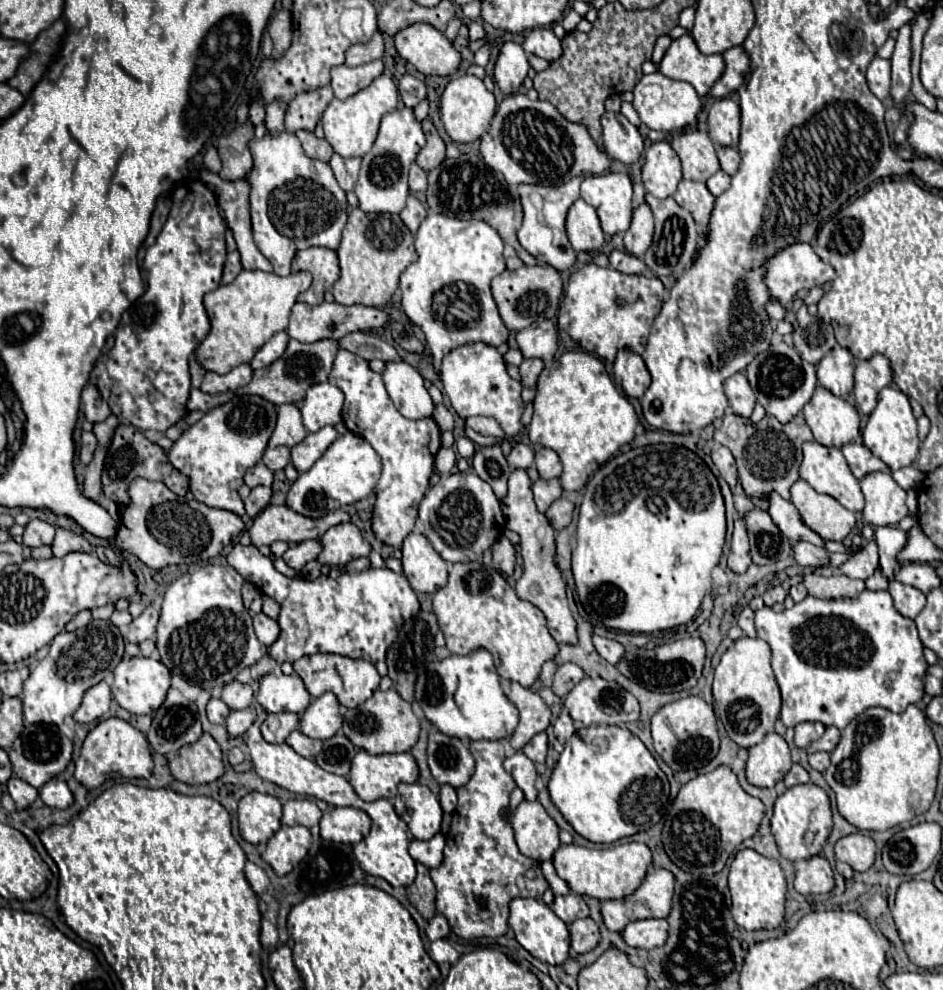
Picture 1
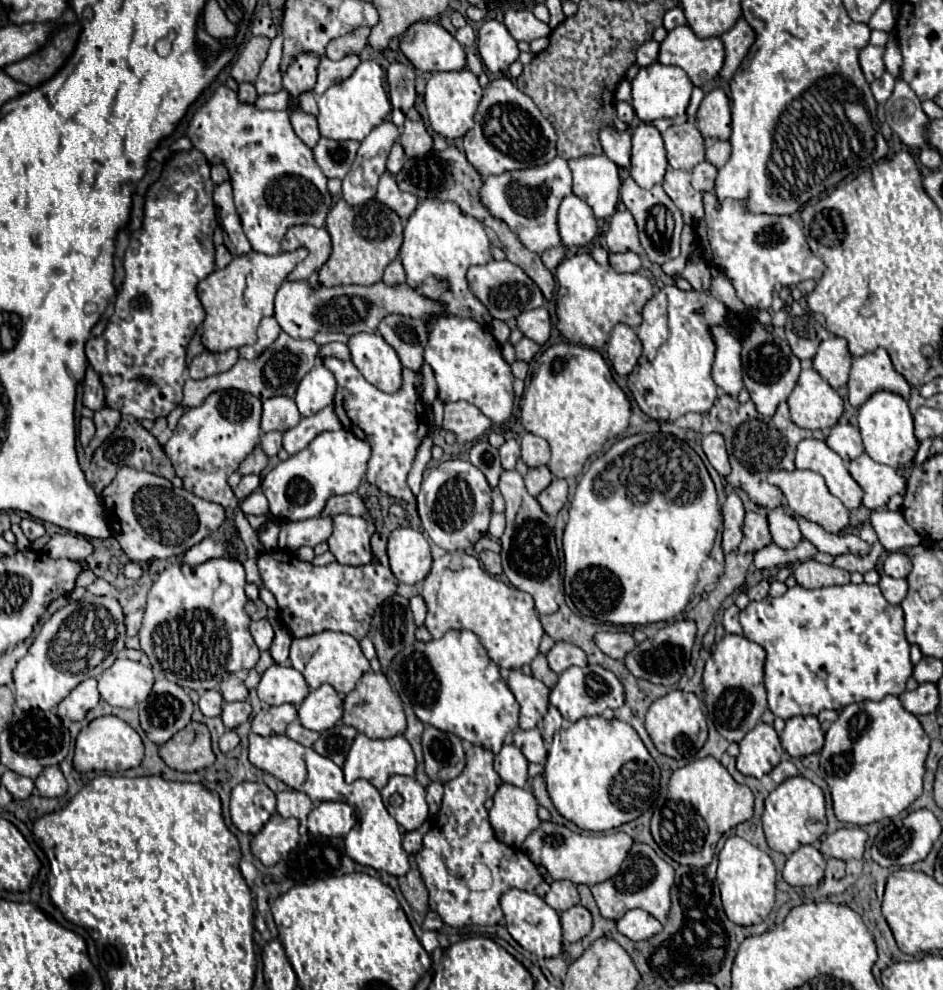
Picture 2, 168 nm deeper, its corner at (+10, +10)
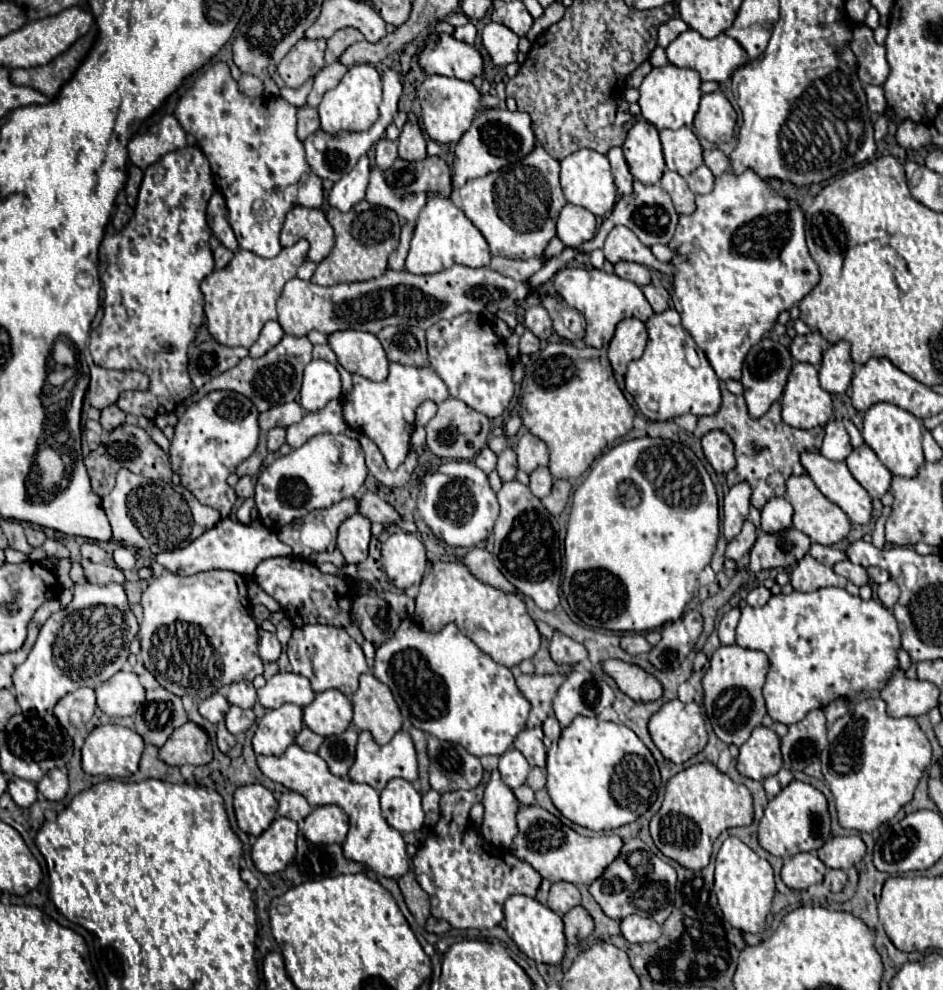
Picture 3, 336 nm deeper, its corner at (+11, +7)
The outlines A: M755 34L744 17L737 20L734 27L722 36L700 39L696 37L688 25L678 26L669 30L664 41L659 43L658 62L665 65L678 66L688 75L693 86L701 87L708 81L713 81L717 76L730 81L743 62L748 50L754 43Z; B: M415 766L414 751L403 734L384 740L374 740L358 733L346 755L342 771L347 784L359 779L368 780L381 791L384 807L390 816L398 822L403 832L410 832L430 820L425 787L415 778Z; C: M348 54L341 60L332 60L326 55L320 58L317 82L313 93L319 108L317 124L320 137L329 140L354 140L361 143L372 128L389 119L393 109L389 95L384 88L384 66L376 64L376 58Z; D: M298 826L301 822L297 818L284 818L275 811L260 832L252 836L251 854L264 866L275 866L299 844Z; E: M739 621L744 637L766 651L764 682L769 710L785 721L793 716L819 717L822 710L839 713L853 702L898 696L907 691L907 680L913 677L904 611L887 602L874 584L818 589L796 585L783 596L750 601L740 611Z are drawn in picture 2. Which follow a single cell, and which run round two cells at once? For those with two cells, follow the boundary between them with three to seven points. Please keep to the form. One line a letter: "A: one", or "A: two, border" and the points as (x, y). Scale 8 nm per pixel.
A: two, border (719, 37), (723, 44), (724, 55), (718, 75)
B: two, border (414, 777), (395, 774), (385, 783), (381, 790)
C: two, border (362, 58), (350, 75), (332, 84), (316, 96)
D: one
E: one

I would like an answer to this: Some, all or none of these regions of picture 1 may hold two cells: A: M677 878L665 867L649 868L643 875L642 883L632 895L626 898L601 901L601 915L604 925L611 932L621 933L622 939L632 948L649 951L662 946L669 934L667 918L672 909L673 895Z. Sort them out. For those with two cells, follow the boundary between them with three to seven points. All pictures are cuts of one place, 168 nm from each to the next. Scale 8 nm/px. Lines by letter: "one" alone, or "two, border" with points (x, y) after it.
A: two, border (666, 919), (653, 917), (635, 919), (630, 921), (621, 932)

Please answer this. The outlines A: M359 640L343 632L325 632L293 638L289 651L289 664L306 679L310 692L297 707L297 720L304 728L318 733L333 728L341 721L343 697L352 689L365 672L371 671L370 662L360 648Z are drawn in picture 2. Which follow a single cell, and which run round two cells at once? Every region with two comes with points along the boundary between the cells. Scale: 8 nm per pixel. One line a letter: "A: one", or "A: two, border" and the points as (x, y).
A: two, border (310, 689), (322, 683), (328, 683), (342, 697)

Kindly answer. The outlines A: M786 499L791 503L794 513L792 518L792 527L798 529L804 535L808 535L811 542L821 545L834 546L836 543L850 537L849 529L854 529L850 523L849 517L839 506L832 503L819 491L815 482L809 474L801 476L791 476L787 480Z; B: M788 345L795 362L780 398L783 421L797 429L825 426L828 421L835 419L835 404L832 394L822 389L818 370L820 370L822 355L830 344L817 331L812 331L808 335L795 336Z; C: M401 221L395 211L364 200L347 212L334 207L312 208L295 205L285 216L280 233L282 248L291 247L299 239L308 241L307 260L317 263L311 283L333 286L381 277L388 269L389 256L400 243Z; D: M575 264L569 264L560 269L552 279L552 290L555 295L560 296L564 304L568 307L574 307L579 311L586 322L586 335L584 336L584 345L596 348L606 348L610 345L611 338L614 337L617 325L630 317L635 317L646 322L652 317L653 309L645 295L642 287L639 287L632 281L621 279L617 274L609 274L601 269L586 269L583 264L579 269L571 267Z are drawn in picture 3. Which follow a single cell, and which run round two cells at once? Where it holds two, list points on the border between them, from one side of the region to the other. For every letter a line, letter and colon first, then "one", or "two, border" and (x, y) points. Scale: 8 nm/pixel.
A: one
B: two, border (795, 361), (810, 362), (818, 369)
C: two, border (325, 209), (326, 220), (332, 228), (334, 242), (330, 251), (317, 263)
D: one

